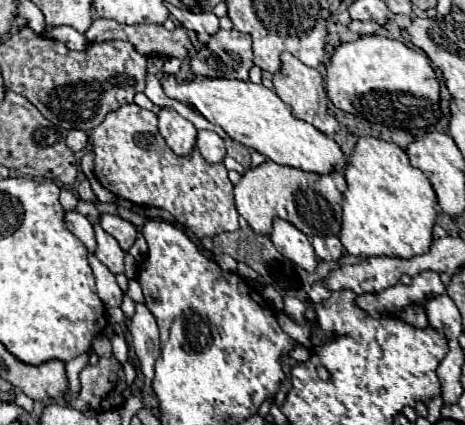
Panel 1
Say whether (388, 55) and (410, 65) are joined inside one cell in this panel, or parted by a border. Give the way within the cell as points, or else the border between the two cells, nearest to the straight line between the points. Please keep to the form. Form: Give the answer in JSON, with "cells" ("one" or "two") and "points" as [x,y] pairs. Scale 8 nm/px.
{"cells":"one","points":[[400,59]]}

